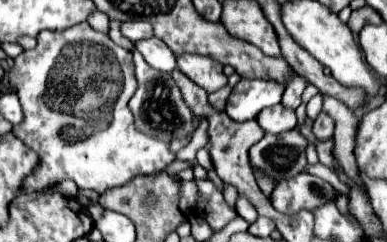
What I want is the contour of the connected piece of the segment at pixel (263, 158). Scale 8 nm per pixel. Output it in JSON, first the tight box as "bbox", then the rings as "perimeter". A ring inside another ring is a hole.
{"bbox":[250,131,308,179],"perimeter":[[[286,131],[280,135],[266,133],[258,143],[250,147],[250,163],[268,175],[278,179],[288,179],[304,171],[308,139],[298,131]]]}

